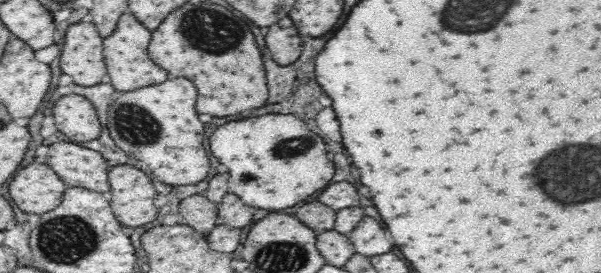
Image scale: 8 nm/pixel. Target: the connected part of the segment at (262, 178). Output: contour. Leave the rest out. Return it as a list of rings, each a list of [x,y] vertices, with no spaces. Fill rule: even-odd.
[[[266,114],[266,116],[254,116],[254,118],[248,118],[248,120],[238,120],[238,122],[228,122],[228,124],[224,124],[224,126],[220,126],[220,128],[216,128],[216,132],[214,132],[214,134],[212,134],[212,136],[210,136],[210,150],[212,150],[212,154],[214,154],[214,156],[216,156],[216,158],[218,158],[218,160],[220,160],[220,162],[222,162],[222,164],[224,164],[224,166],[228,166],[228,170],[230,170],[230,172],[228,172],[228,174],[230,174],[230,182],[228,182],[228,188],[230,188],[230,192],[232,192],[232,194],[238,194],[238,196],[240,196],[240,198],[242,198],[242,200],[244,200],[244,202],[246,202],[246,204],[250,204],[250,206],[256,206],[256,208],[258,208],[258,209],[259,209],[259,208],[266,208],[266,210],[282,210],[282,208],[290,208],[290,206],[294,206],[294,204],[298,204],[298,202],[302,202],[302,200],[306,200],[306,198],[310,198],[310,196],[312,196],[312,194],[316,194],[316,192],[320,192],[320,190],[322,190],[322,188],[324,188],[324,186],[328,186],[328,184],[330,184],[330,180],[332,180],[332,176],[334,176],[334,164],[330,164],[330,160],[328,160],[328,154],[326,154],[326,144],[324,144],[324,142],[322,142],[322,138],[320,138],[320,136],[318,136],[318,134],[314,134],[314,132],[312,132],[312,130],[308,130],[308,124],[306,124],[306,122],[302,122],[302,120],[300,120],[300,118],[296,118],[296,116],[294,116],[294,115],[293,115],[293,114]],[[284,142],[288,142],[288,143],[286,143],[286,144],[285,144],[285,145],[286,145],[286,146],[288,146],[288,147],[290,147],[290,148],[296,148],[296,147],[297,147],[297,146],[302,146],[302,144],[308,144],[308,146],[306,146],[306,148],[302,148],[302,150],[298,150],[298,152],[296,152],[296,154],[292,154],[292,156],[280,156],[280,148],[282,148],[282,144],[284,144]]]

